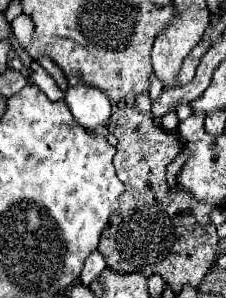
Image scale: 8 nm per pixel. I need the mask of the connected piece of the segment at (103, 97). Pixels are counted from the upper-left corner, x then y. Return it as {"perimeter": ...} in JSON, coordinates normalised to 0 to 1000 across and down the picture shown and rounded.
{"perimeter":[[[314,289],[288,309],[288,342],[332,389],[332,403],[385,430],[420,436],[429,423],[465,423],[491,389],[491,342],[465,309],[420,289]]]}

